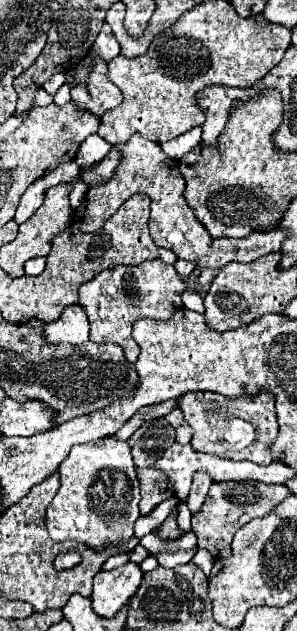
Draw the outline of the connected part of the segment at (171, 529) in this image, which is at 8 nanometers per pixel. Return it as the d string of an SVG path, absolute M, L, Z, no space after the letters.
M173 509L173 513L165 519L165 523L161 525L161 529L159 529L159 533L161 533L161 537L177 537L177 535L181 535L181 531L179 531L179 527L177 527L177 509Z

